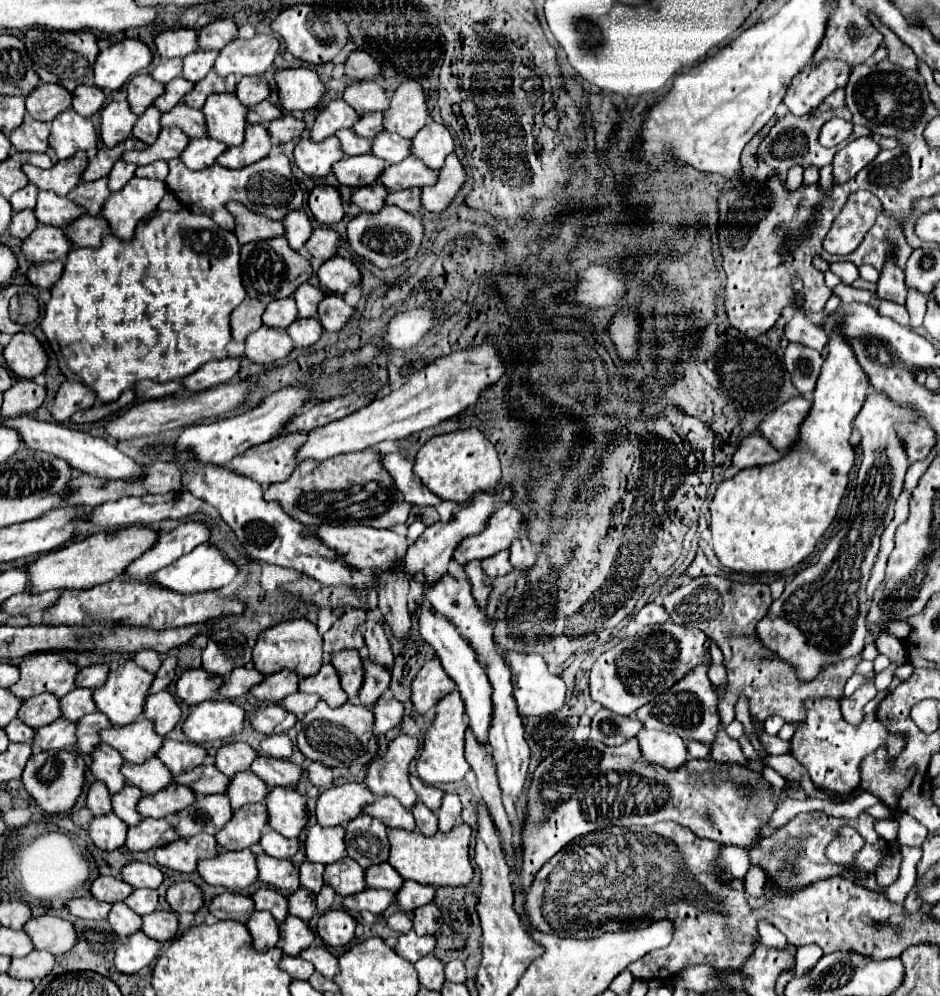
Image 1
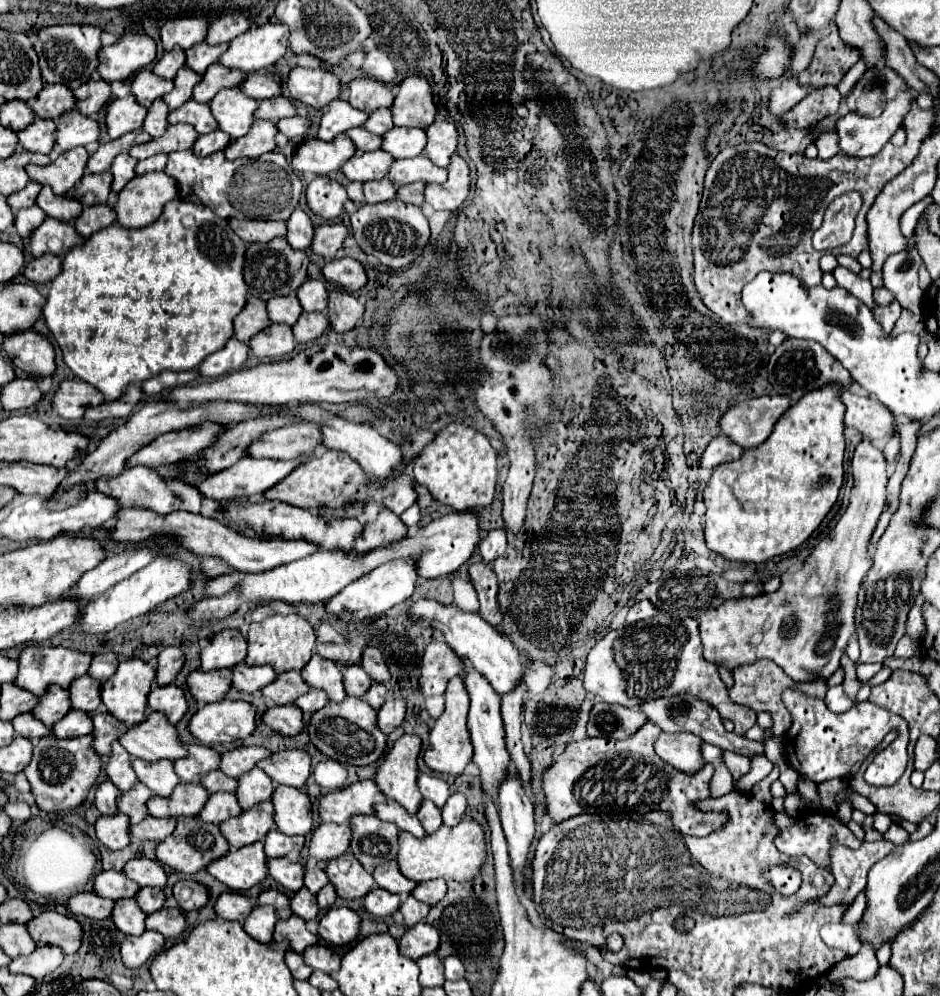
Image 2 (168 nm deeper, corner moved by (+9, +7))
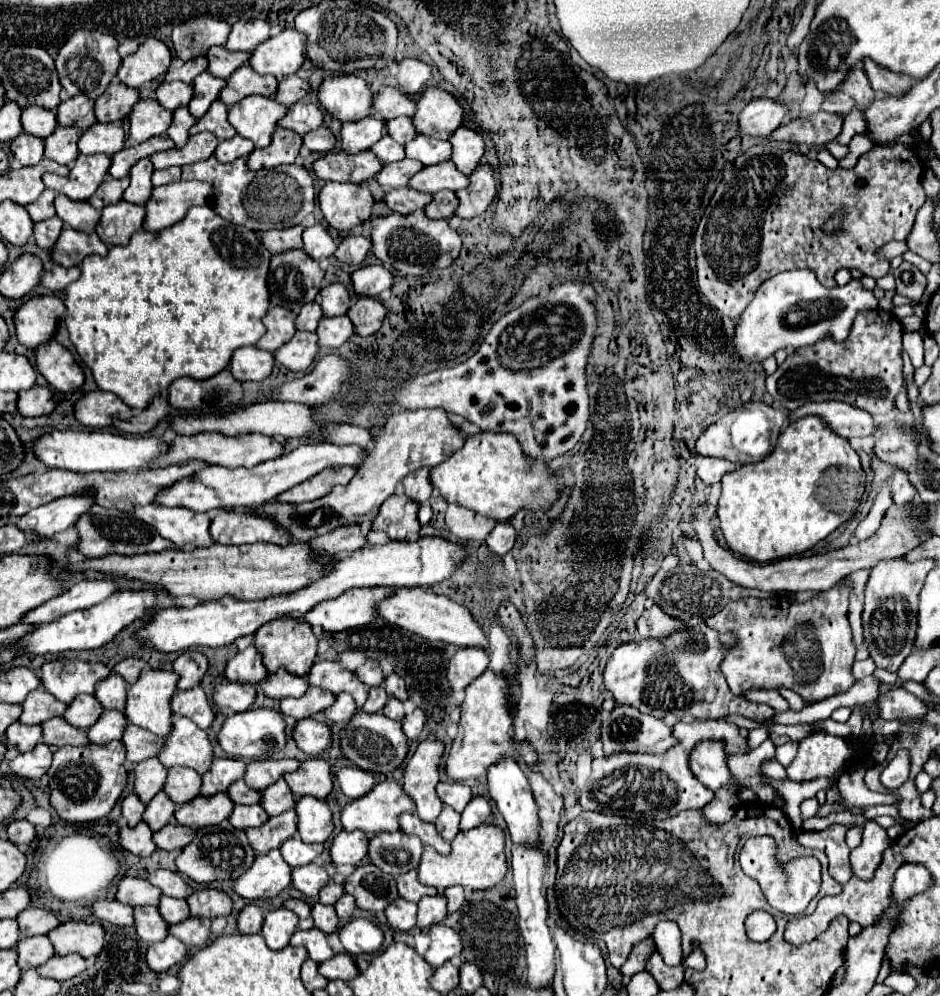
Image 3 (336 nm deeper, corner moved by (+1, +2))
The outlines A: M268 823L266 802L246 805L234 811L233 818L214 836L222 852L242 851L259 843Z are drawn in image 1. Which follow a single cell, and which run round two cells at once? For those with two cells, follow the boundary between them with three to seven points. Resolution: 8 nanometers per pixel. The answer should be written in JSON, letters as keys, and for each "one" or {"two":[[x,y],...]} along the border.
{"A":"one"}

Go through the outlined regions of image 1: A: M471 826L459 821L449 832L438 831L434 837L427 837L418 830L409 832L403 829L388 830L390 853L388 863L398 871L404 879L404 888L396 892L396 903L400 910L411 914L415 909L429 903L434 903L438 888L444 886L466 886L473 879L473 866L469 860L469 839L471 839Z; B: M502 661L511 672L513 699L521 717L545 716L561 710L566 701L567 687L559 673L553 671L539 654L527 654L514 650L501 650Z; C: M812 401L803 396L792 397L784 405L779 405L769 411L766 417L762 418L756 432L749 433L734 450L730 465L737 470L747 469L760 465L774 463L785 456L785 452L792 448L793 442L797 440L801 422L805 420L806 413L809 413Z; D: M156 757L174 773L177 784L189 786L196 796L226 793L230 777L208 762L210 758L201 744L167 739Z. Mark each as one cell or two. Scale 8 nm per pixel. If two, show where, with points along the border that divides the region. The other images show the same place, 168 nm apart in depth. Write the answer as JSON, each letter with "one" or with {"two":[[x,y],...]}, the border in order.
{"A":{"two":[[404,880],[416,880],[438,887]]},"B":"one","C":{"two":[[756,432],[775,448],[785,451]]},"D":{"two":[[208,762],[180,773],[175,777]]}}

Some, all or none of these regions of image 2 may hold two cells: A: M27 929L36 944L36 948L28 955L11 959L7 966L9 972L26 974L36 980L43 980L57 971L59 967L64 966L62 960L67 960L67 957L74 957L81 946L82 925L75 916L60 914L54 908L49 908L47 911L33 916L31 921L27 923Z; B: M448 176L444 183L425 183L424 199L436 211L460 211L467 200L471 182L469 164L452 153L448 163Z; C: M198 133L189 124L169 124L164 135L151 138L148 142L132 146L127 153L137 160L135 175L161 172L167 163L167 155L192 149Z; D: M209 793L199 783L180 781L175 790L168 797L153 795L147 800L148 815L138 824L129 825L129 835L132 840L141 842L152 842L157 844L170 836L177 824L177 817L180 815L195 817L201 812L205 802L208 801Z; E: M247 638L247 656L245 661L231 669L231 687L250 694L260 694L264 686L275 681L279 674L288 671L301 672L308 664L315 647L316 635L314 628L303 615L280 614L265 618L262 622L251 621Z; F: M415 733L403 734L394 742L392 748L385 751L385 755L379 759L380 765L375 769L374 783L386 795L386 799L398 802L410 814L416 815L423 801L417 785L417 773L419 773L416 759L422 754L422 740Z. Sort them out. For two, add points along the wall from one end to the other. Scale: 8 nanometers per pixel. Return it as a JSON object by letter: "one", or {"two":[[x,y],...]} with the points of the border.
{"A":{"two":[[36,947],[38,945],[55,945],[67,956]]},"B":"one","C":{"two":[[166,155],[163,152],[159,152],[137,161]]},"D":{"two":[[148,815],[156,817],[173,816],[176,818]]},"E":{"two":[[245,660],[249,665],[269,665],[277,674]]},"F":"one"}

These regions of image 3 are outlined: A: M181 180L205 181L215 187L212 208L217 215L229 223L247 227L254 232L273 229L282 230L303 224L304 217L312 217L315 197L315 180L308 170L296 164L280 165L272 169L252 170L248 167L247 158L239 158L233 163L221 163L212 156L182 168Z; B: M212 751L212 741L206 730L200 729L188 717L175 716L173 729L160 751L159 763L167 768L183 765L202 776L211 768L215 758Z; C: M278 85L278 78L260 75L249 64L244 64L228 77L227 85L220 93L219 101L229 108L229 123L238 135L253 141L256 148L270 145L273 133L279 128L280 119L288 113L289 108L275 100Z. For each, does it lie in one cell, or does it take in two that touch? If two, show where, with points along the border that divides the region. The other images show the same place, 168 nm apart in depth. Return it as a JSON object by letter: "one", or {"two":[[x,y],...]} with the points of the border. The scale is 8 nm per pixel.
{"A":"one","B":"one","C":{"two":[[274,98],[260,94],[250,94],[228,107]]}}

